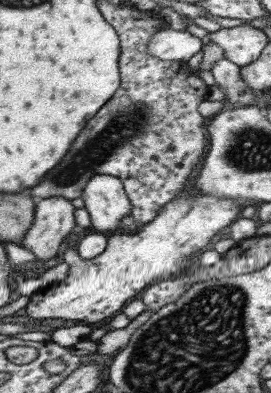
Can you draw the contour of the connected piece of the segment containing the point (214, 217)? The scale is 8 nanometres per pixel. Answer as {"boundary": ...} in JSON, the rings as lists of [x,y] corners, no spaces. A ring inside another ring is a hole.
{"boundary":[[[185,192],[166,204],[141,231],[123,238],[112,234],[104,253],[94,259],[84,259],[78,250],[67,248],[63,253],[63,261],[68,265],[67,277],[30,296],[24,307],[25,320],[66,319],[97,324],[114,315],[151,285],[185,273],[190,257],[204,250],[220,229],[238,217],[240,209],[234,209],[238,205],[226,198]]]}

